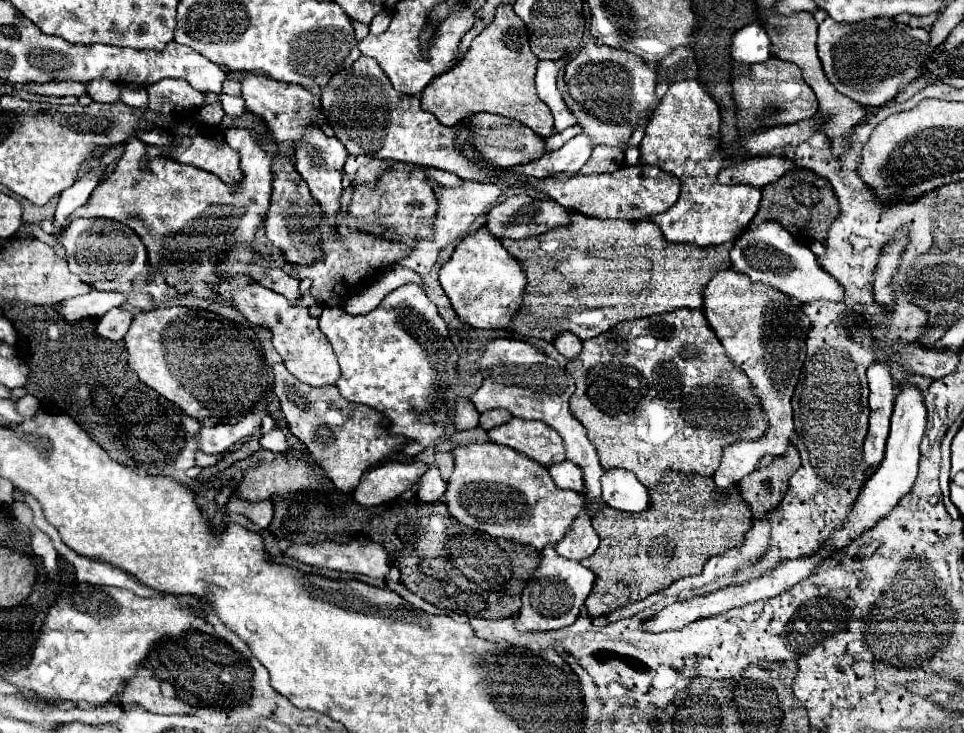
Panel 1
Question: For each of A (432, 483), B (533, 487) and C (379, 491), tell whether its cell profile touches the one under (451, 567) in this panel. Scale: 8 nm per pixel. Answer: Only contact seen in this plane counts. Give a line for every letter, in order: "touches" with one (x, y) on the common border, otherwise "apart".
A: touches (426, 501)
B: touches (484, 531)
C: touches (391, 501)

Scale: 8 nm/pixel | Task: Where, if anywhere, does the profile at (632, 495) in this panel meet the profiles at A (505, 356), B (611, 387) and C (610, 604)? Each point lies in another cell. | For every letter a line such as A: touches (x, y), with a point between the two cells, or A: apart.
A: touches (600, 483)
B: touches (629, 471)
C: touches (630, 511)

